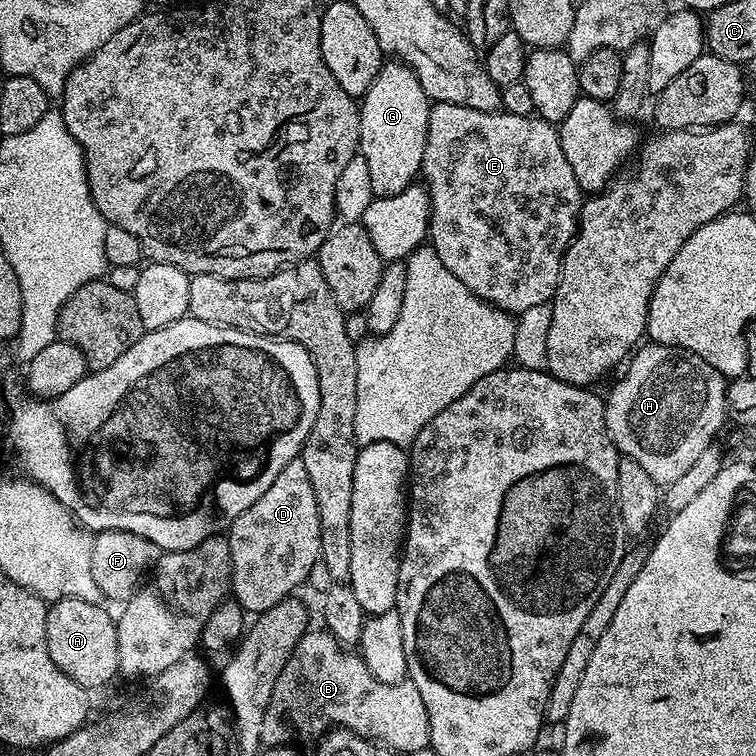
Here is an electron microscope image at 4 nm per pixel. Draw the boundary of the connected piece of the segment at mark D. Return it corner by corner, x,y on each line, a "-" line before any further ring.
299,458
280,471
270,490
250,510
231,521
226,539
232,563
230,592
245,613
270,610
270,606
289,599
295,593
292,591
307,581
310,568
320,559
320,527
314,486
310,486
306,466

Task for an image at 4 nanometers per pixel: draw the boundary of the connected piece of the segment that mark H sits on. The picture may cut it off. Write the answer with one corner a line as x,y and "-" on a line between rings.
651,342
641,343
633,351
623,372
624,377
604,400
604,417
610,438
621,457
638,462
638,466
642,466
642,470
646,470
656,484
673,484
686,470
690,470
702,450
717,439
724,420
726,424
729,381
714,366
710,366
710,362
698,358
698,354
687,352
685,348

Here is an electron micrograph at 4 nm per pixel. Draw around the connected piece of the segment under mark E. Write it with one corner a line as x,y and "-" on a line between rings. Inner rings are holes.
450,102
433,103
428,109
428,141
424,151
422,180
428,189
428,201
432,207
432,219
428,221
430,247
442,258
442,266
466,286
479,300
500,308
503,312
519,314
528,312
530,306
542,306
549,303
556,294
560,281
560,271
564,261
564,251
569,242
576,236
576,222
580,218
582,193
578,186
578,178
574,178
574,170
570,170
570,162
566,162
566,154
562,154
562,142
557,125
547,120
531,116
509,116
507,112
483,112
470,106
454,106

